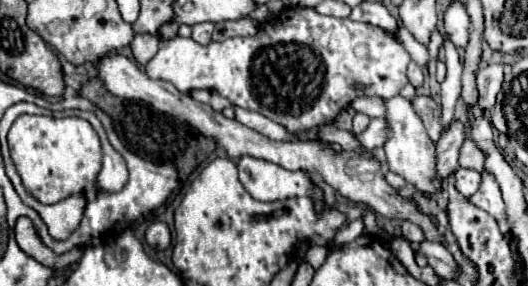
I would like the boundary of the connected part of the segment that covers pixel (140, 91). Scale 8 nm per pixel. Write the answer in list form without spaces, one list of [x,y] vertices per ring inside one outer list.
[[[109,53],[105,57],[101,57],[97,63],[99,75],[107,87],[109,93],[123,97],[123,99],[137,99],[137,101],[145,101],[149,105],[153,105],[157,111],[161,113],[169,113],[175,119],[187,121],[189,125],[193,125],[197,131],[201,131],[207,137],[213,137],[225,151],[229,157],[243,157],[243,155],[251,155],[257,159],[265,159],[271,163],[277,163],[289,171],[305,171],[309,175],[319,175],[325,183],[329,183],[335,191],[339,191],[343,197],[347,197],[349,201],[355,203],[363,203],[367,207],[371,207],[375,213],[389,217],[389,219],[407,219],[411,223],[417,223],[431,241],[441,241],[443,237],[439,235],[437,227],[431,223],[431,219],[423,213],[419,213],[409,201],[403,201],[397,191],[387,183],[385,173],[381,169],[381,163],[375,157],[363,157],[357,151],[335,151],[329,143],[323,141],[273,141],[261,133],[257,133],[255,129],[249,129],[245,125],[241,125],[235,119],[227,119],[221,113],[213,111],[209,105],[205,103],[197,103],[193,101],[189,95],[177,91],[171,83],[167,81],[155,81],[149,79],[147,73],[143,69],[139,69],[135,65],[135,61],[127,59],[121,53]]]

